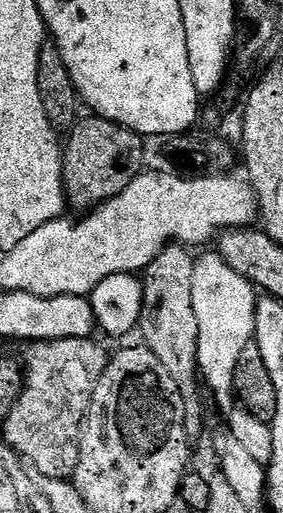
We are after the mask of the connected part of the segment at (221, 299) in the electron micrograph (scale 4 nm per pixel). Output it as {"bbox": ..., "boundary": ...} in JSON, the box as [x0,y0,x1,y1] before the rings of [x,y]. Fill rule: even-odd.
{"bbox":[193,254,257,414],"boundary":[[[217,254],[199,256],[193,270],[193,314],[197,314],[199,327],[199,374],[204,385],[207,384],[216,392],[215,400],[219,403],[221,413],[227,414],[236,407],[235,371],[237,358],[245,351],[255,338],[255,305],[257,303],[257,289],[250,280],[247,280],[233,266],[229,266]]]}

